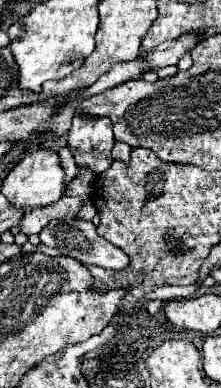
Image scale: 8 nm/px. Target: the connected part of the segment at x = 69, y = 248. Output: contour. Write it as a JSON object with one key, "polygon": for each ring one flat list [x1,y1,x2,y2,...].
{"polygon":[[72,219,72,221,54,221,54,223,48,223,42,231,40,231,40,241,48,247,56,247,60,253,64,255,70,255,78,261,82,261,84,265,100,265,104,269,112,269,112,271,120,271,128,265,128,255,110,245,104,237,100,237,96,233,96,225,92,221,86,221,86,219]]}

